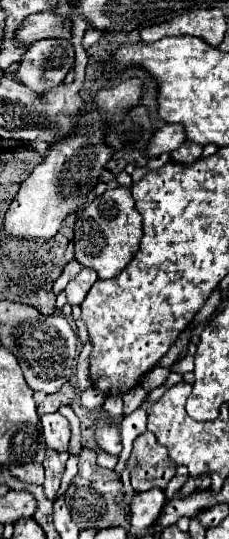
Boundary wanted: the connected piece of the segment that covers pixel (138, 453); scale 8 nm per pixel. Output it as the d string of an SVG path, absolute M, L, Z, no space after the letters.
M146 431L134 441L128 469L134 491L148 491L152 487L164 489L176 473L176 463L168 457L166 447L158 443L154 433Z

